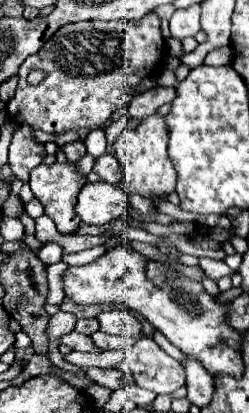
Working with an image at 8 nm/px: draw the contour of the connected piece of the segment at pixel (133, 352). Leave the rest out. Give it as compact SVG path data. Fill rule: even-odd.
M138 340L124 358L136 384L152 390L154 394L170 394L184 386L184 368L180 362L170 358L154 340Z

